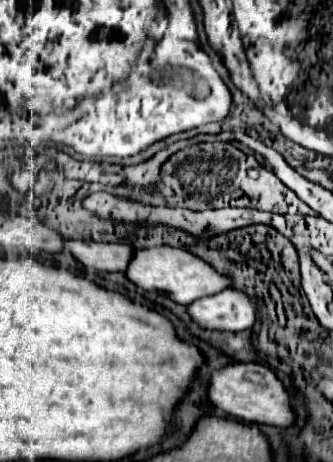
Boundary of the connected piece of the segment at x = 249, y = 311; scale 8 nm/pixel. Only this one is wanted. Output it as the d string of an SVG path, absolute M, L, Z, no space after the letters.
M224 289L216 295L202 297L188 307L192 319L204 329L244 331L256 323L256 307L240 289Z

